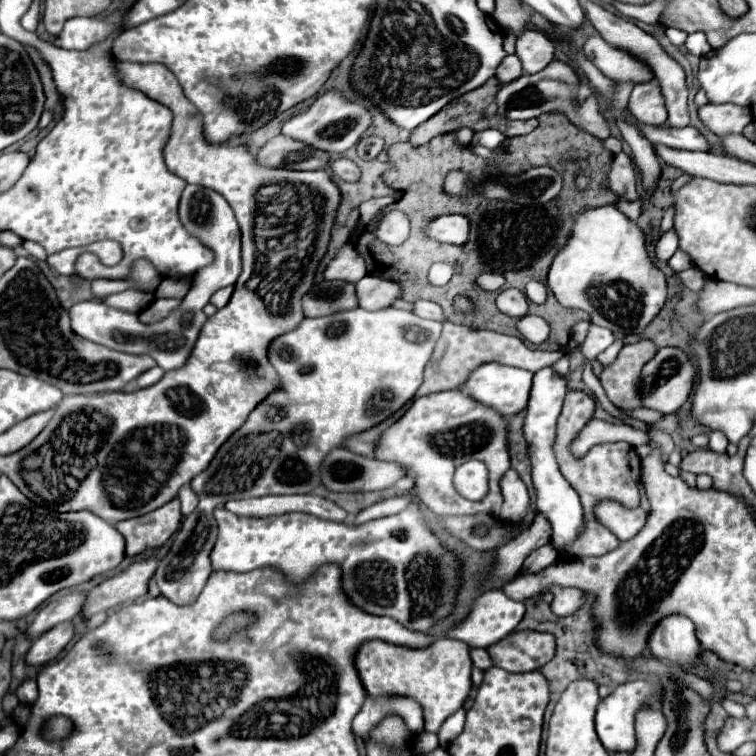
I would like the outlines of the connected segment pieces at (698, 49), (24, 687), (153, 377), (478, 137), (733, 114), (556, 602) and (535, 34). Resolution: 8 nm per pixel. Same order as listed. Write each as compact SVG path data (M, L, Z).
M690 33L684 45L686 45L688 53L698 55L698 57L702 57L706 51L710 51L710 45L708 45L708 41L706 41L706 35L704 35L704 33Z
M35 678L25 679L18 687L16 691L16 697L20 699L20 703L26 703L26 705L32 705L38 697L37 682Z
M156 366L140 375L137 378L137 383L140 388L146 388L157 383L163 375L164 371L159 366Z
M486 129L486 131L480 131L474 135L472 139L472 145L484 145L484 147L490 147L490 149L496 149L504 143L506 135L502 135L500 131L496 129Z
M714 103L698 107L698 117L716 135L742 133L742 129L752 121L750 109L742 109L738 105L714 105Z
M554 585L550 589L550 593L552 593L550 607L560 617L576 613L576 609L584 603L584 593L580 589L574 589L574 587L558 587L558 585Z
M536 29L518 33L516 53L522 61L524 73L538 73L540 69L544 69L554 57L554 51L552 51L554 47L556 43L548 33L542 33Z

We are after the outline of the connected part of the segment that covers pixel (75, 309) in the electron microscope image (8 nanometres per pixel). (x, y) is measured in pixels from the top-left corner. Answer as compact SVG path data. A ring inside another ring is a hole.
M208 265L198 271L182 305L162 323L142 325L138 321L136 313L118 311L114 307L108 307L96 299L92 299L92 301L78 301L70 307L70 311L68 311L70 325L76 335L80 335L92 343L100 343L100 345L106 345L110 349L124 351L124 353L148 353L154 357L154 361L164 371L172 371L172 369L180 369L188 361L192 347L198 339L198 333L202 329L202 321L206 321L202 307L210 301L210 295L214 291L216 291L214 289L214 269L210 269L210 265Z

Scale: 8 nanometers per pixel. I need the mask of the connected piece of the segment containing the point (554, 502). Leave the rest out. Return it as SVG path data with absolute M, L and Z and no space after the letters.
M544 367L540 371L534 373L534 385L532 385L532 393L530 393L530 403L526 409L526 419L524 419L524 437L530 445L530 461L532 461L532 481L538 493L536 505L538 511L544 513L550 523L552 523L552 545L554 549L562 555L562 549L566 549L570 543L574 543L580 533L584 531L584 513L582 513L582 505L580 505L580 497L578 493L570 487L570 483L562 477L552 445L556 439L556 421L564 403L568 391L568 381L566 377L558 375L552 367Z

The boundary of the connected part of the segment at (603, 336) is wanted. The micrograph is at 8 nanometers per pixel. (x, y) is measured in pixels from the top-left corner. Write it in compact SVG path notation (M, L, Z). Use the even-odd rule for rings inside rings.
M592 325L590 331L588 331L588 335L586 335L586 339L584 339L584 343L580 345L580 353L582 353L584 361L592 361L592 359L596 359L610 343L614 343L612 331L604 329L604 327Z

